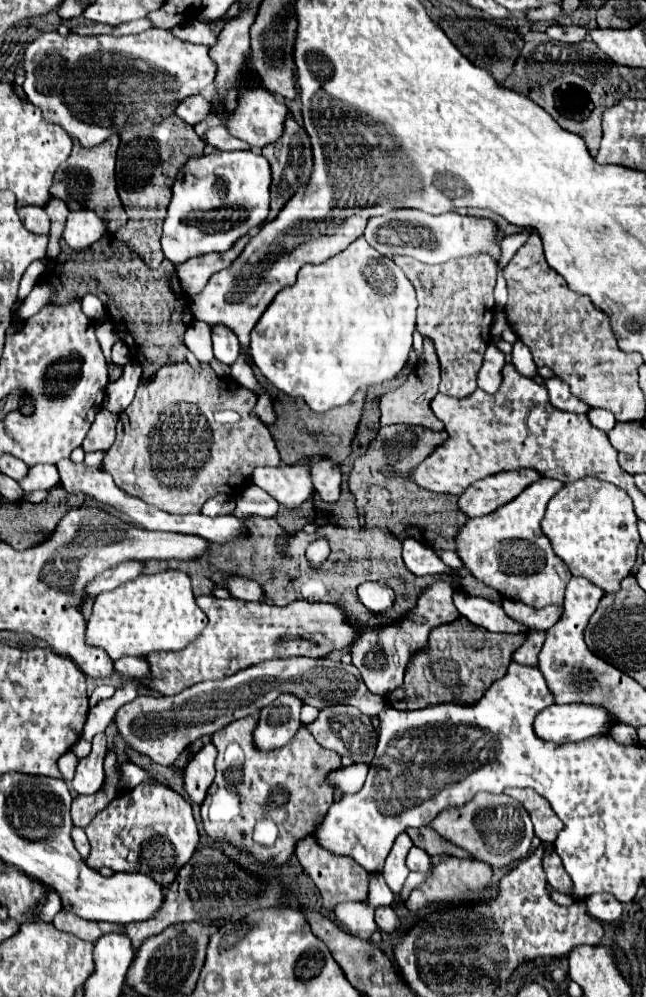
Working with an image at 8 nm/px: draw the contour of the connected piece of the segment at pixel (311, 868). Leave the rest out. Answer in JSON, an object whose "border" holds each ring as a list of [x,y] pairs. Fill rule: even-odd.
{"border":[[[313,837],[301,839],[299,841],[299,849],[295,847],[295,855],[299,855],[297,857],[299,863],[311,875],[313,883],[321,891],[325,909],[333,911],[335,903],[343,903],[343,901],[365,901],[367,899],[367,873],[365,873],[365,869],[357,867],[357,863],[353,863],[353,859],[341,857],[341,855],[337,857],[337,855],[321,849],[319,843]]]}

